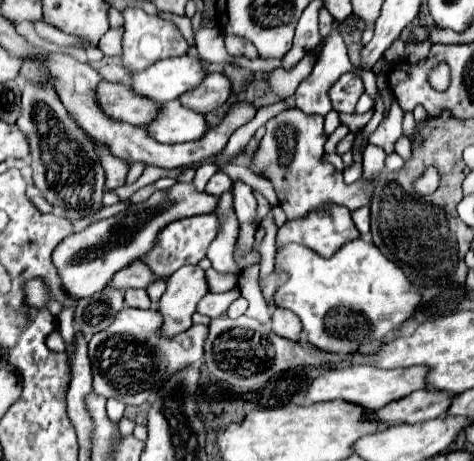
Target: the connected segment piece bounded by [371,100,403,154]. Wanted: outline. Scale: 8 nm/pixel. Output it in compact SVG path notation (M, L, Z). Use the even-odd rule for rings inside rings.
M393 100L389 116L383 120L383 124L377 126L377 130L371 134L371 144L383 148L387 154L395 152L395 142L403 136L401 130L401 120L403 120L403 110L397 106L397 102Z

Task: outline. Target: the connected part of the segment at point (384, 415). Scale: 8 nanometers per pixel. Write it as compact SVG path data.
M415 390L413 394L389 402L377 412L371 412L371 416L365 414L365 418L369 422L385 422L387 426L417 424L433 420L437 416L445 416L453 398L453 394L445 394L441 390Z

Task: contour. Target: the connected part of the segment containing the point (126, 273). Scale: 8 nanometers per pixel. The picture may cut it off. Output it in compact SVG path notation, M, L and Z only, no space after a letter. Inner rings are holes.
M135 260L129 266L117 270L117 274L113 274L113 278L109 280L109 286L117 288L117 290L145 288L145 286L149 286L155 280L157 278L151 274L151 270L141 260Z

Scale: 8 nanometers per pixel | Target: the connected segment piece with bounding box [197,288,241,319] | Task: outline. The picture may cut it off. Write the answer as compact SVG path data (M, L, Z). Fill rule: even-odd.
M235 288L235 290L229 290L229 292L223 292L223 294L207 294L199 306L197 306L197 312L199 314L205 314L209 318L217 318L221 316L229 306L231 302L235 302L237 298L241 296L241 292Z

